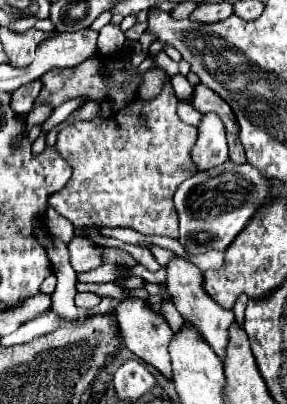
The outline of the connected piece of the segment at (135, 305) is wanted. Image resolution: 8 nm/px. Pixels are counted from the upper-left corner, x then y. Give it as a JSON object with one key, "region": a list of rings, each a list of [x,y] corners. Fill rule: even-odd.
{"region":[[[127,298],[115,304],[115,316],[119,320],[121,336],[125,346],[143,362],[155,366],[167,380],[171,380],[171,364],[169,364],[169,340],[173,332],[161,314],[153,312],[143,298]]]}

